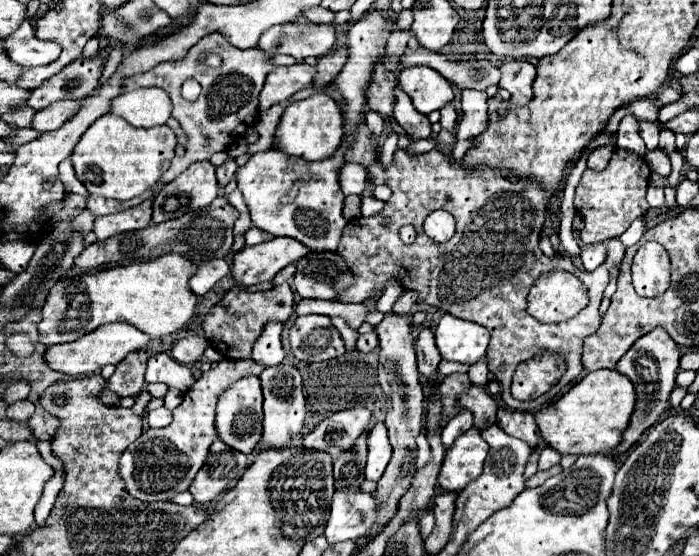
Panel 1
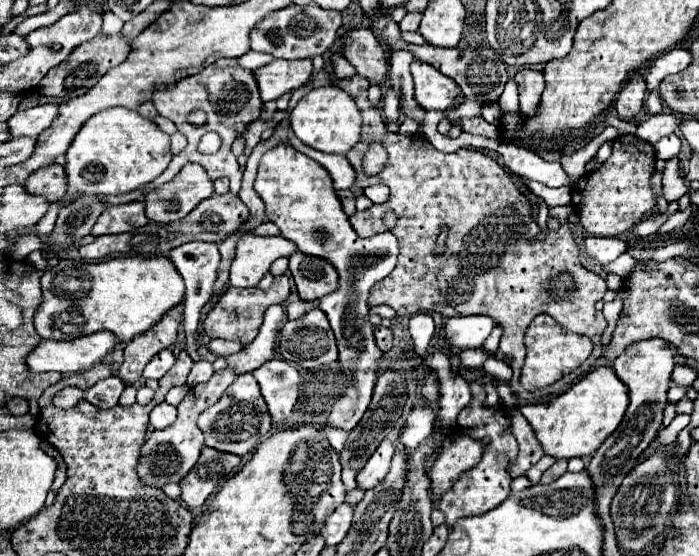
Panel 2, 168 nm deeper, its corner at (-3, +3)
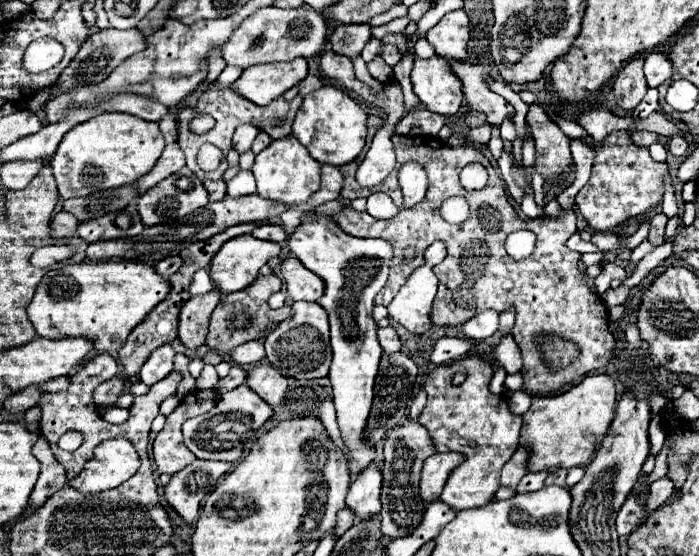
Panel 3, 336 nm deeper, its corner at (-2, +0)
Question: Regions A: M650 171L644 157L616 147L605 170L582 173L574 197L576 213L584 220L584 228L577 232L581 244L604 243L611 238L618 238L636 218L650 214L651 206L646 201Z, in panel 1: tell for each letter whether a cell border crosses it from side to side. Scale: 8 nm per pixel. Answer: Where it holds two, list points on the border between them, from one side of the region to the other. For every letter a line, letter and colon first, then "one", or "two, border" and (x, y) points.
A: one

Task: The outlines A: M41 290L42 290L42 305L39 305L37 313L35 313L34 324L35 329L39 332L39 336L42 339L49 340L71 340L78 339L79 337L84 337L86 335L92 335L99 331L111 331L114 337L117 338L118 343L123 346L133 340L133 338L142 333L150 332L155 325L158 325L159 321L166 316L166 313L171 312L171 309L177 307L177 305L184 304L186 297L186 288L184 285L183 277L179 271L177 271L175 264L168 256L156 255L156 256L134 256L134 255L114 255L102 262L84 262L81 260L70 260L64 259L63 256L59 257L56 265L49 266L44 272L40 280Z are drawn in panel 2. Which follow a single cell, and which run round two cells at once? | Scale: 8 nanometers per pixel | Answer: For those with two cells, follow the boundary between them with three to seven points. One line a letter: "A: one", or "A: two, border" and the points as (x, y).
A: one

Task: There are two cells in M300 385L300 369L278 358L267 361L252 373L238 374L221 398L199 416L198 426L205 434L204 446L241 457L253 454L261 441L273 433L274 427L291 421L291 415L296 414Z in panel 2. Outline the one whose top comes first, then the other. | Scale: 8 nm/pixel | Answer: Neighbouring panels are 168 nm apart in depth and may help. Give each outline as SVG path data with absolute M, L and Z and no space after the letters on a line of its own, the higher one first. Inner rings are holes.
M273 358L252 374L259 384L273 427L277 428L283 421L291 421L291 415L296 414L302 385L300 369L290 361Z
M252 373L238 374L221 398L205 409L198 419L199 429L205 434L204 446L243 457L254 453L257 446L274 431L268 407L259 384Z

